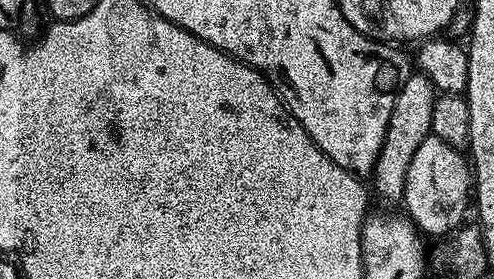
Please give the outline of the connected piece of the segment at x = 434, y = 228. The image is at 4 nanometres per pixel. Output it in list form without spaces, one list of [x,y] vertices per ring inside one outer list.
[[[430,135],[423,139],[411,158],[411,167],[407,167],[403,202],[409,220],[425,235],[430,233],[433,237],[441,237],[444,233],[452,234],[462,224],[468,199],[470,202],[471,165],[466,154],[438,137]]]

